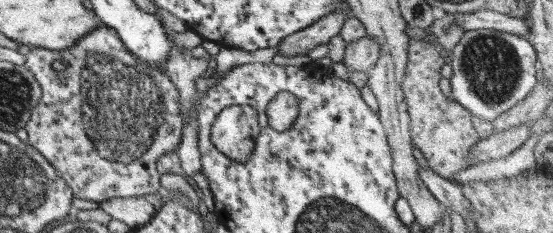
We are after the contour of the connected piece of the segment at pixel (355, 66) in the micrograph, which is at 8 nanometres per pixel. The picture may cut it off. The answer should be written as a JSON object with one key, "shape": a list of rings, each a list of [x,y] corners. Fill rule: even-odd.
{"shape":[[[368,35],[346,43],[344,49],[343,64],[347,70],[368,72],[380,56],[380,45]]]}

